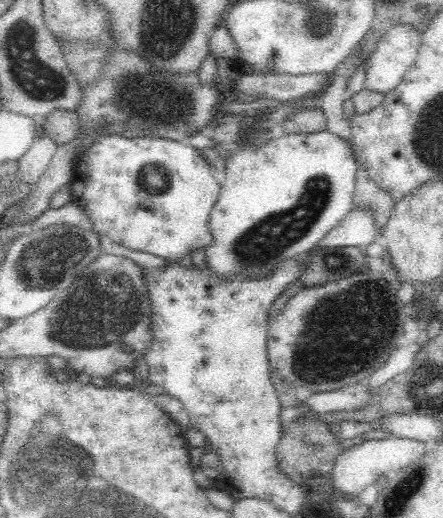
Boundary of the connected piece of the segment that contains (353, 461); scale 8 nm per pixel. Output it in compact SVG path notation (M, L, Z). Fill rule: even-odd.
M395 434L382 439L373 439L365 444L355 445L351 450L339 456L335 470L336 486L347 492L357 492L359 486L367 484L373 480L374 476L381 471L387 474L393 474L398 468L412 461L417 455L424 451L424 442L409 437L397 436Z

